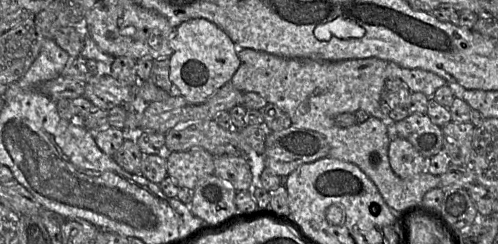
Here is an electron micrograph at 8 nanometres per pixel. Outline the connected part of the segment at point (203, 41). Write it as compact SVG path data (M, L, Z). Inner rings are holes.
M191 19L174 29L170 38L169 78L178 95L201 103L229 83L240 66L239 48L230 37L206 19Z

